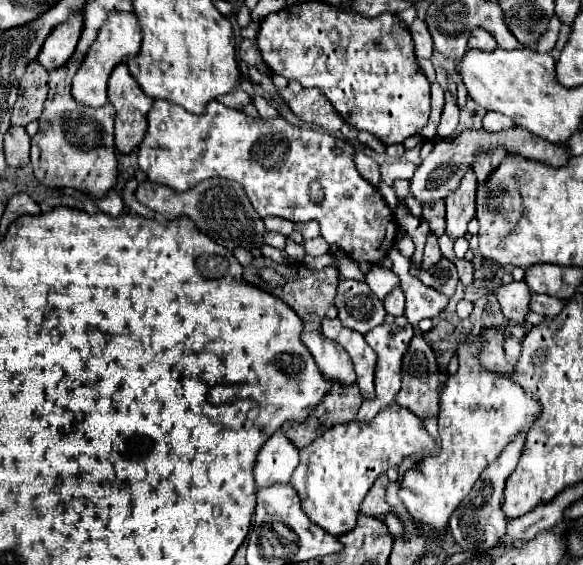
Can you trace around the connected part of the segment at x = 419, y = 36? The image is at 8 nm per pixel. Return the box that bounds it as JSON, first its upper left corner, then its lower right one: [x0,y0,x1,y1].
[410,20,432,58]

